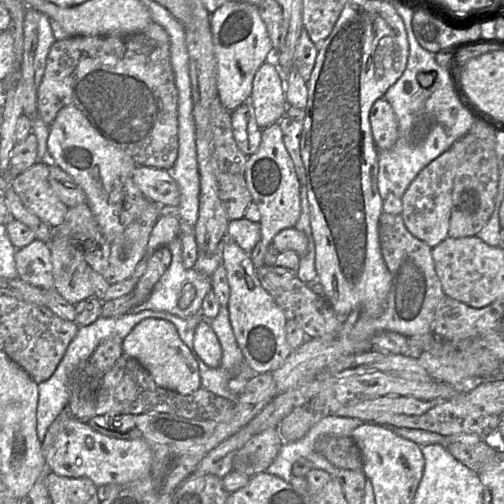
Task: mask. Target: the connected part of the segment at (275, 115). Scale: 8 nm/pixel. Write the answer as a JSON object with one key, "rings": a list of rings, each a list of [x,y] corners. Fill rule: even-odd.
{"rings":[[[267,60],[257,70],[249,103],[253,107],[256,122],[261,129],[279,123],[286,114],[288,103],[285,85],[286,78],[274,63]]]}

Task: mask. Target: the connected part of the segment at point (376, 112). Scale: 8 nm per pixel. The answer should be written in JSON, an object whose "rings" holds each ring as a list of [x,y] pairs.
{"rings":[[[384,98],[376,100],[370,110],[372,135],[378,150],[391,148],[398,139],[398,120],[390,103]]]}

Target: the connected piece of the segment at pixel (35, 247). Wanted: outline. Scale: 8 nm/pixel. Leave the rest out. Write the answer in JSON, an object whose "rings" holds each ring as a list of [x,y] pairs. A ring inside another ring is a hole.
{"rings":[[[39,239],[17,249],[15,264],[18,276],[25,282],[47,290],[54,287],[49,243]]]}

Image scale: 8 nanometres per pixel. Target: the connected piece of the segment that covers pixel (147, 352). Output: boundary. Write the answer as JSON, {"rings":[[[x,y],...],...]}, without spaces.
{"rings":[[[159,318],[142,320],[123,339],[122,349],[123,353],[135,358],[162,388],[188,395],[201,387],[197,361],[180,338],[175,325],[168,320]]]}

